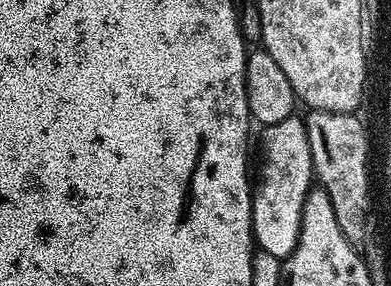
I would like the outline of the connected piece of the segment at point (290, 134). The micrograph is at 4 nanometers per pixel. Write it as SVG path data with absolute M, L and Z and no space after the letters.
M291 117L280 121L276 125L265 128L261 132L262 135L262 172L259 173L258 179L256 175L256 186L252 191L252 214L254 216L254 238L256 240L257 246L263 251L267 251L269 254L272 254L278 258L278 260L285 260L286 256L293 251L294 246L298 243L298 235L302 232L302 210L306 205L306 197L310 194L312 190L312 180L315 178L314 165L310 156L310 147L309 147L309 137L306 134L306 125L301 118Z

